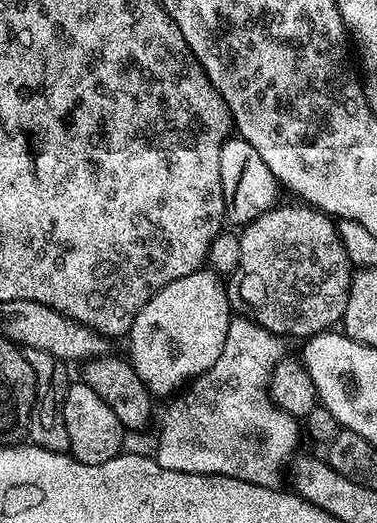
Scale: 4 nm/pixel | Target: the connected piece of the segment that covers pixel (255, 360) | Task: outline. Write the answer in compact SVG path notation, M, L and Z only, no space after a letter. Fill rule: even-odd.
M235 316L228 327L228 339L224 339L224 351L220 351L220 359L216 359L216 363L212 363L208 371L195 377L185 392L169 402L171 405L162 417L162 430L158 429L156 433L156 459L160 467L181 473L203 473L209 477L224 475L240 479L244 483L256 483L260 487L279 488L283 484L282 472L285 469L287 472L292 461L290 456L298 445L298 433L300 437L299 418L279 409L270 400L268 392L270 373L284 355L282 345L283 338L277 333L269 333L263 325L249 316Z

